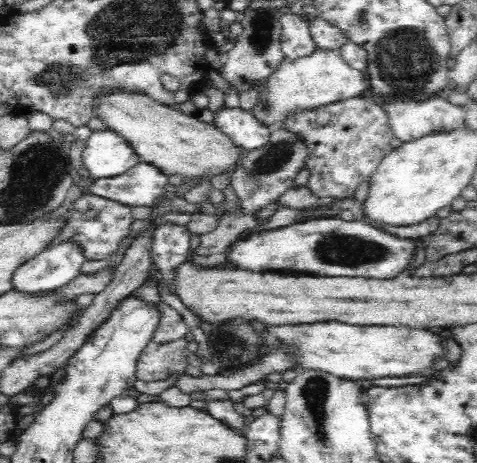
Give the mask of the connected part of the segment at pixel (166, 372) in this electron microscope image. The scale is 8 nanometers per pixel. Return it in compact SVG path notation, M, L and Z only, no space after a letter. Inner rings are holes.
M185 339L166 344L150 340L136 359L137 380L152 382L164 380L176 373L182 375L188 366L188 343Z

